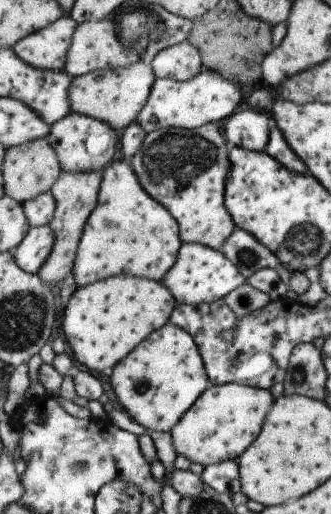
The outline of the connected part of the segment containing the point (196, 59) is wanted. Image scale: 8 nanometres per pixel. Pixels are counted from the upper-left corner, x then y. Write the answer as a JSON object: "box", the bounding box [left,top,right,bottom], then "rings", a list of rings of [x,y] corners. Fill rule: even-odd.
{"box":[151,40,204,82],"rings":[[[189,40],[163,49],[151,63],[157,78],[172,78],[181,82],[194,79],[204,68],[203,55]]]}

